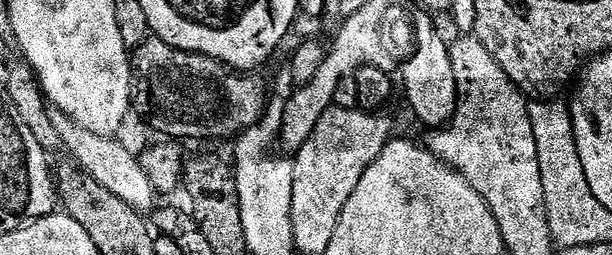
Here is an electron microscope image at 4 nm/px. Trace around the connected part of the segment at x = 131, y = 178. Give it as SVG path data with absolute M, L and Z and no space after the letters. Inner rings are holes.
M53 112L52 125L56 128L58 136L64 140L66 148L72 152L71 160L81 169L106 187L107 191L113 192L118 199L130 207L145 215L151 214L157 208L158 194L155 187L150 183L146 171L140 166L138 157L132 153L127 144L119 145L112 137L99 137L90 131L86 131L78 123L74 123L71 117L65 113Z

